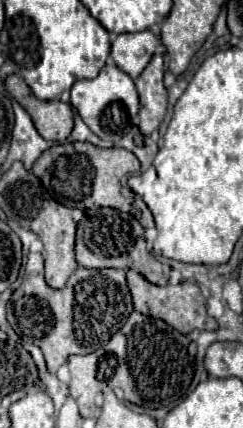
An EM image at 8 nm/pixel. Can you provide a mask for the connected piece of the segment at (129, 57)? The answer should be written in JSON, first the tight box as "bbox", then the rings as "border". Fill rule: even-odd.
{"bbox":[111,31,157,79],"border":[[[151,31],[121,33],[111,43],[111,57],[121,71],[125,71],[131,79],[137,79],[151,61],[155,47],[157,37]]]}

